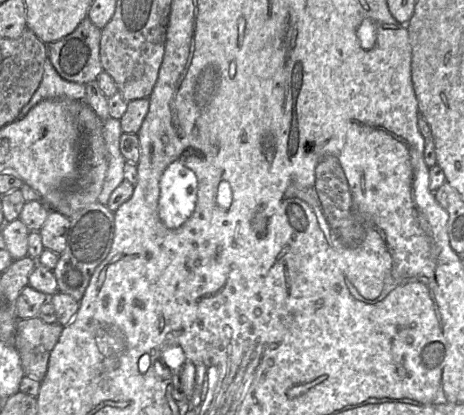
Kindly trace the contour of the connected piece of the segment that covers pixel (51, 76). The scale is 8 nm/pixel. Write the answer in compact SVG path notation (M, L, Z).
M46 58L42 80L30 98L17 115L17 119L26 116L29 110L45 99L70 99L85 102L85 84L79 84L63 79L55 70L52 63Z

